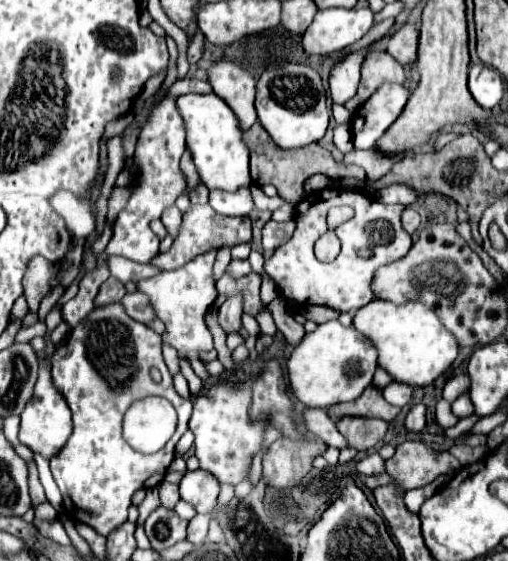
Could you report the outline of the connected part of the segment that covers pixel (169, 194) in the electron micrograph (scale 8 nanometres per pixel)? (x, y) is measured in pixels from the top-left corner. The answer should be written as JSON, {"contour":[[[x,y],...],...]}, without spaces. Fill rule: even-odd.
{"contour":[[[176,95],[164,97],[164,101],[154,109],[150,121],[140,131],[134,153],[140,163],[138,185],[126,209],[116,219],[114,235],[102,253],[104,259],[106,255],[122,255],[136,263],[148,263],[158,253],[160,239],[152,233],[150,221],[160,219],[162,211],[168,205],[172,205],[176,197],[186,189],[186,175],[180,169],[180,159],[186,148],[186,131],[184,131],[184,119],[180,119],[180,113],[176,111],[176,99],[178,99]]]}

